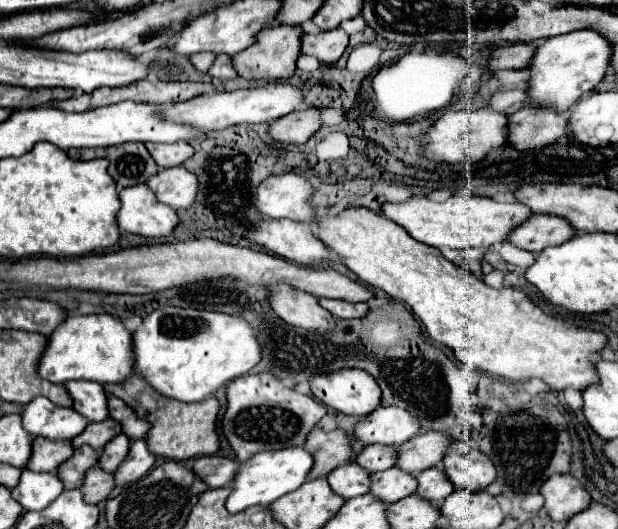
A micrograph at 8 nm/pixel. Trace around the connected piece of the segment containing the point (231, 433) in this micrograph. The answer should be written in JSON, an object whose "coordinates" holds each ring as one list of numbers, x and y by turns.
{"coordinates":[[271,373,243,375,227,385,227,411,223,415,223,433,229,439,239,463,251,459,259,451,303,447,313,427,327,415,327,407,295,389,285,387]]}

